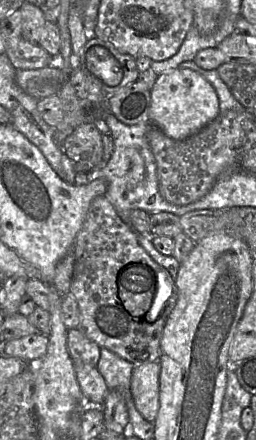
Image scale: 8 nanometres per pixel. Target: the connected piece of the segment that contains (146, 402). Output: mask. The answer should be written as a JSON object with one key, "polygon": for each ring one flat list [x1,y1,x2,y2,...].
{"polygon":[[159,361,134,367,131,377,131,394,134,406,151,423,155,422,159,409]]}

